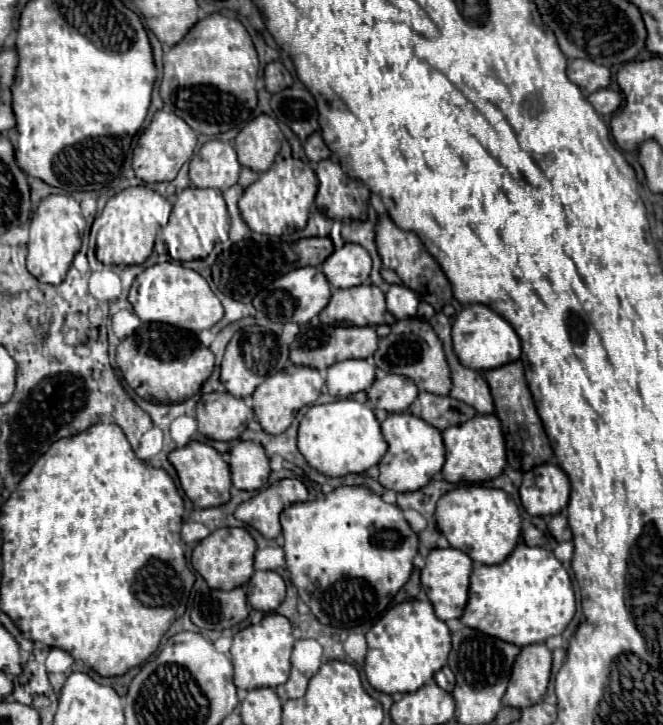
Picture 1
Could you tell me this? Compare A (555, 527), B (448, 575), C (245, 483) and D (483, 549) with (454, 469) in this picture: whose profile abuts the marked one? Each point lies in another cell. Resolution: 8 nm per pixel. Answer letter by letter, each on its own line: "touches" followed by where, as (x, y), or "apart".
A: apart
B: apart
C: apart
D: touches (468, 482)

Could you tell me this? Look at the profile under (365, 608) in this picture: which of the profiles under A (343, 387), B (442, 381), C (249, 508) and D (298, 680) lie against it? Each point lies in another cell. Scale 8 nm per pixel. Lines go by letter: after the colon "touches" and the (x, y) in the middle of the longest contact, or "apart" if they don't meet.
A: apart
B: apart
C: touches (285, 509)
D: apart

